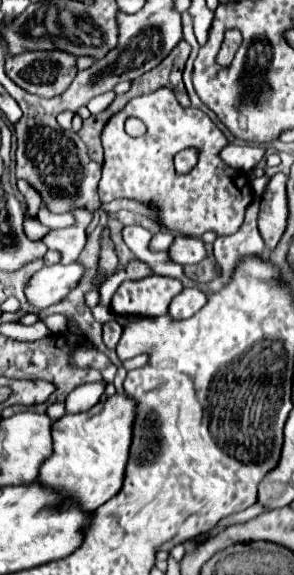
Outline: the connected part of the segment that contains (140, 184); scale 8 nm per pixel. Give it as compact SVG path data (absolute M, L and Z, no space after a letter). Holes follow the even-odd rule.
M159 88L151 94L137 96L129 100L121 112L125 116L115 114L101 134L105 148L103 176L99 182L101 200L111 202L115 198L129 198L149 204L157 210L157 224L185 236L199 238L205 232L215 232L217 236L235 234L253 200L253 190L247 174L227 166L219 158L221 148L229 142L213 120L199 108L183 108L171 88ZM129 116L137 116L145 122L145 136L127 136L123 124ZM185 148L195 148L199 162L189 174L178 175L173 158ZM203 166L209 166L209 174L203 174Z

